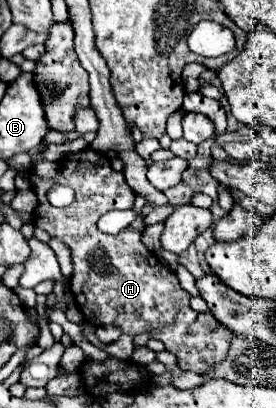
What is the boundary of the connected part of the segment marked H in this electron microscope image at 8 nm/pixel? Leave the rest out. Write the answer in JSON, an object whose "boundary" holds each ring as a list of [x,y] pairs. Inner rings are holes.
{"boundary":[[[86,147],[78,153],[66,155],[58,163],[56,177],[44,179],[30,175],[30,187],[38,197],[34,223],[48,235],[60,237],[72,249],[74,275],[70,277],[70,291],[74,293],[76,305],[88,323],[94,327],[116,325],[128,335],[152,331],[154,339],[162,341],[166,351],[176,355],[182,371],[204,373],[210,365],[226,359],[226,351],[234,333],[222,327],[210,313],[192,311],[190,297],[180,287],[178,277],[166,269],[140,241],[142,231],[146,229],[142,215],[138,215],[118,235],[106,235],[98,231],[96,221],[106,211],[132,209],[134,205],[134,191],[128,187],[124,175],[114,171],[108,163],[110,161],[106,155]],[[56,183],[68,185],[76,191],[76,199],[70,207],[56,209],[48,203],[46,191]]]}

